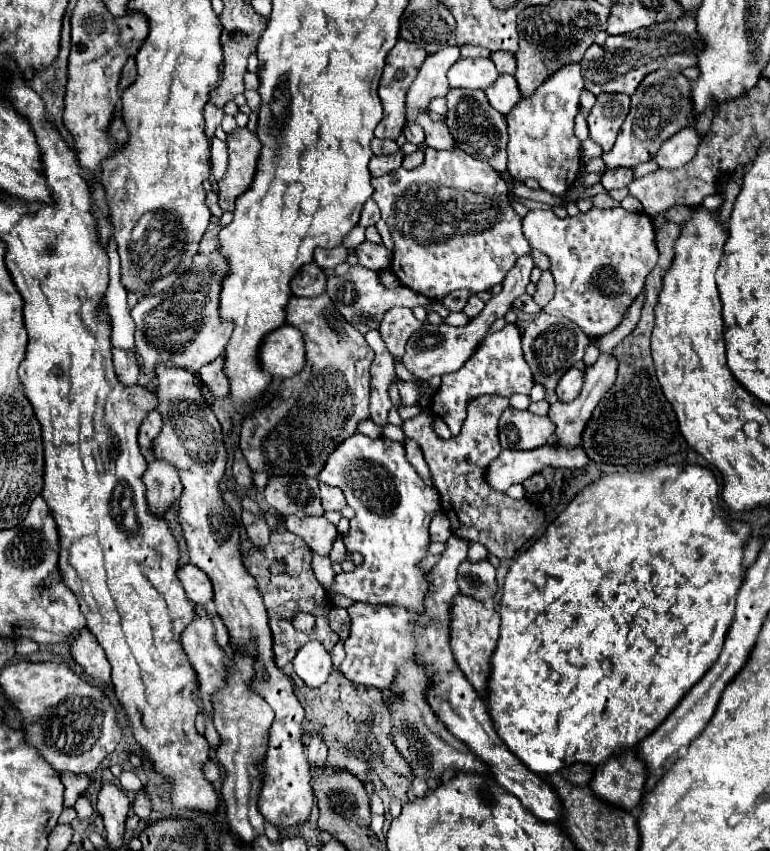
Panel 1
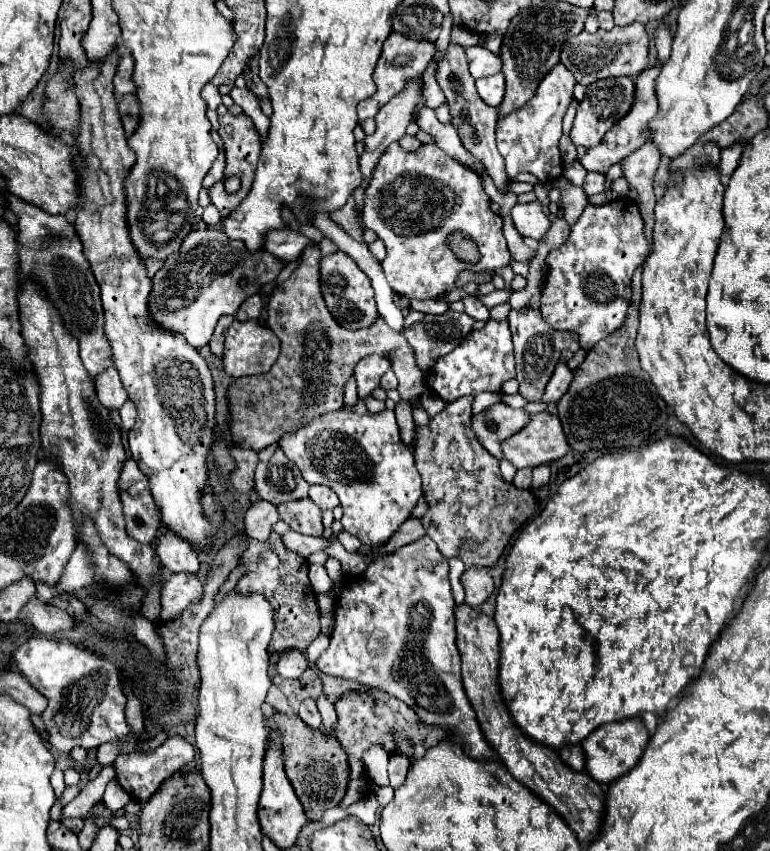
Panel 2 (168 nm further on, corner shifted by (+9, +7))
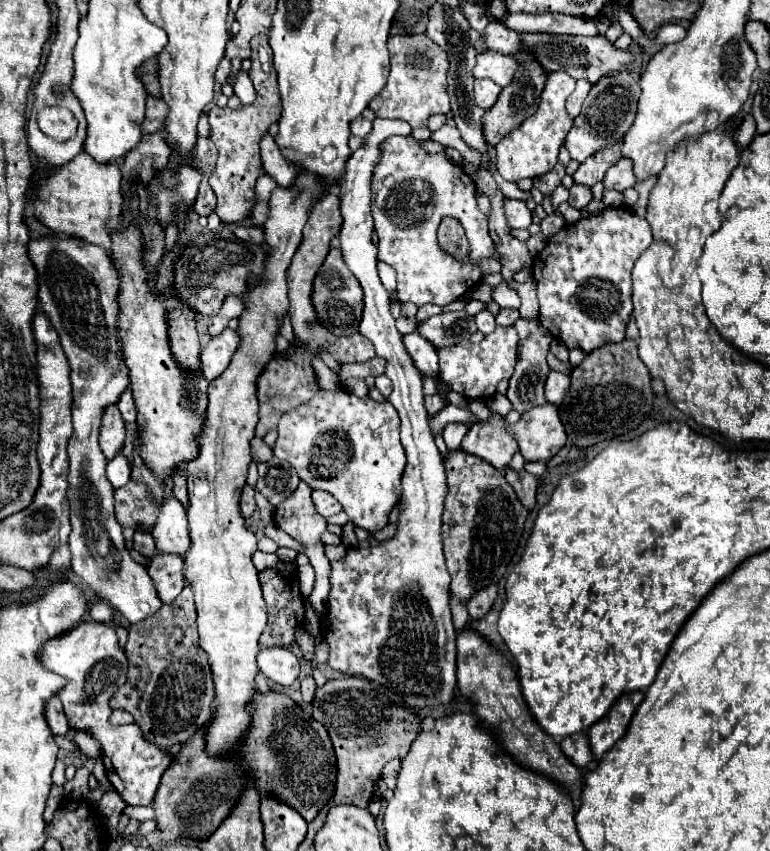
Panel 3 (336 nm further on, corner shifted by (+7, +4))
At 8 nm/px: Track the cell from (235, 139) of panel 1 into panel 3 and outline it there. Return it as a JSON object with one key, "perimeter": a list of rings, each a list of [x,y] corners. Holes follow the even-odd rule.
{"perimeter":[[[267,34],[253,36],[251,48],[253,48],[253,54],[251,54],[249,76],[253,80],[257,100],[249,106],[241,104],[235,110],[219,108],[219,106],[213,106],[209,110],[209,124],[211,124],[209,138],[219,152],[219,158],[215,162],[209,184],[217,196],[215,212],[225,224],[237,224],[237,222],[243,222],[249,218],[251,204],[255,204],[255,180],[259,176],[263,176],[263,172],[265,172],[261,154],[259,154],[259,142],[267,134],[267,128],[273,122],[279,122],[279,116],[281,116],[281,100],[279,100],[279,86],[275,80],[275,68],[273,68],[273,64],[267,66],[267,62],[271,58],[263,60],[263,56],[273,54]]]}

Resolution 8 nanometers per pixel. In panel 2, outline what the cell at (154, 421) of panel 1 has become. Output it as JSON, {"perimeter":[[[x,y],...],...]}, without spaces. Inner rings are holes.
{"perimeter":[[[125,401],[125,405],[119,409],[119,415],[121,415],[121,427],[123,427],[123,433],[127,433],[133,425],[135,425],[135,417],[137,417],[137,409],[131,401]]]}

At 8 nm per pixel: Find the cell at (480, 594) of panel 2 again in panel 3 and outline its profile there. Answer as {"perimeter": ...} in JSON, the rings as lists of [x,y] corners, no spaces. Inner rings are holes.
{"perimeter":[[[491,584],[489,588],[477,592],[477,594],[467,602],[469,616],[475,618],[475,620],[477,620],[477,618],[483,618],[483,616],[491,610],[495,598],[497,598],[497,586],[495,586],[495,584]]]}

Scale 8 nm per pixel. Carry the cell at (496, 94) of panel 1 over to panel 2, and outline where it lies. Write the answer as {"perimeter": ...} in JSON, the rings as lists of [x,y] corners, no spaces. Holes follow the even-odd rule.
{"perimeter":[[[503,73],[477,79],[475,87],[477,87],[481,99],[487,105],[491,105],[491,107],[499,107],[501,105],[503,97],[505,97],[505,77],[503,77]]]}

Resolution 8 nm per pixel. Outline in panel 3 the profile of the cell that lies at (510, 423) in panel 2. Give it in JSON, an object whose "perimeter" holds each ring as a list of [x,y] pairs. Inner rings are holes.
{"perimeter":[[[493,414],[491,420],[477,422],[469,428],[469,434],[461,442],[461,450],[503,470],[517,452],[517,442],[507,432],[505,418]]]}

